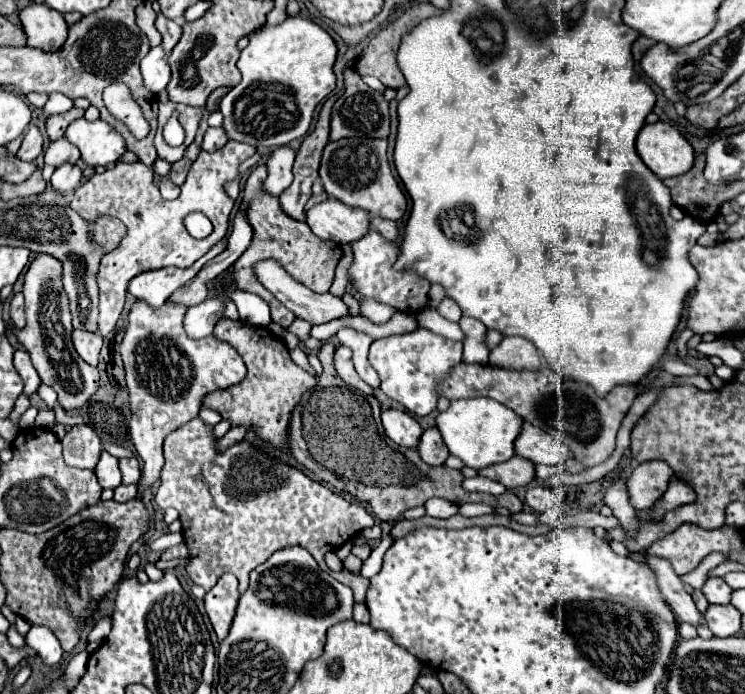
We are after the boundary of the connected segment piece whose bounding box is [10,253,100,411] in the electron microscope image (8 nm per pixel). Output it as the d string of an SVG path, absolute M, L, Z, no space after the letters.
M36 255L24 275L24 299L26 299L26 327L16 329L10 323L20 345L30 353L32 365L38 371L40 379L58 393L58 403L66 411L82 409L92 395L100 389L98 369L86 365L84 359L74 351L70 343L72 335L72 315L68 309L68 297L62 287L62 261L52 255Z

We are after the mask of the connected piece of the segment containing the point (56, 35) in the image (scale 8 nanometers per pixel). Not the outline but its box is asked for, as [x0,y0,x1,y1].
[18,3,68,51]

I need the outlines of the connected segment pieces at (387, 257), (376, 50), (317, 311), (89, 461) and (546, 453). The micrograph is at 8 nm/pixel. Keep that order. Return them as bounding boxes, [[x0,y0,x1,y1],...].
[[350,231,430,313],[354,3,442,89],[256,261,348,325],[62,425,102,469],[514,421,570,465]]

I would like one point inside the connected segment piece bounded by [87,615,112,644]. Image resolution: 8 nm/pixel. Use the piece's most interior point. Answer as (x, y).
(101, 631)

